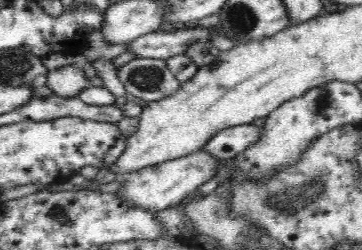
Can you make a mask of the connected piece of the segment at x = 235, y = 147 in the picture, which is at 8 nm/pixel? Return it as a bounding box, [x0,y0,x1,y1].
[204,123,262,160]

